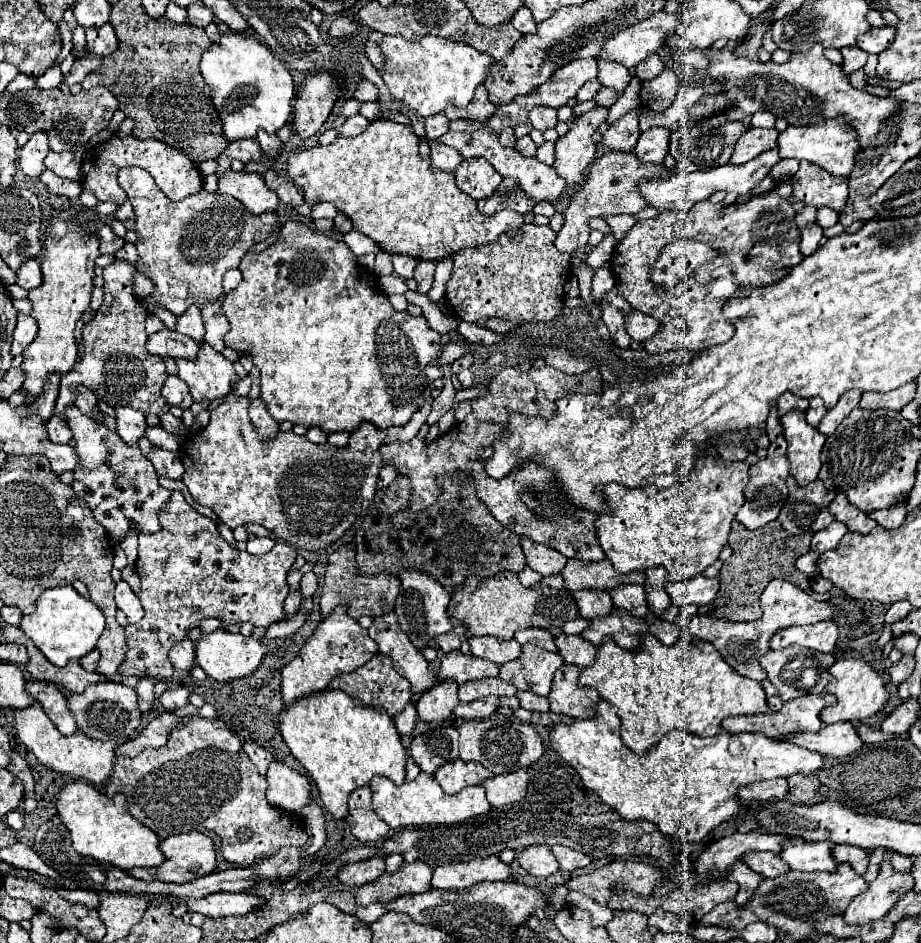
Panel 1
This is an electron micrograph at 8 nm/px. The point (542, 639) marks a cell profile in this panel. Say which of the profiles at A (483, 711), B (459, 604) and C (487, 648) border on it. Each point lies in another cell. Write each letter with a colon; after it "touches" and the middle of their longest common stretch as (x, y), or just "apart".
A: apart
B: touches (530, 627)
C: touches (517, 641)

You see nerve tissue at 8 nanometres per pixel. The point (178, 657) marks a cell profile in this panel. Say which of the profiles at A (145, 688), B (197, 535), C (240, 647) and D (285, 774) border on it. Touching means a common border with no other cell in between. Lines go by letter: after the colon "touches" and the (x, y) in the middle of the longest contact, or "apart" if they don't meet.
A: apart
B: touches (169, 651)
C: touches (194, 653)
D: apart

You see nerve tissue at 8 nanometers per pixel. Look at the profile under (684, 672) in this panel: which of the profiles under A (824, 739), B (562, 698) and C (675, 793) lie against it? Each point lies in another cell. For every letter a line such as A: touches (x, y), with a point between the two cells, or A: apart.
A: apart
B: touches (587, 685)
C: touches (658, 740)

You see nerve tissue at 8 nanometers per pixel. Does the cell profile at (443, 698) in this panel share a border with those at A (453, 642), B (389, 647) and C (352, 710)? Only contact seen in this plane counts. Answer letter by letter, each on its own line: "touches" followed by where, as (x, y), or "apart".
A: apart
B: touches (428, 688)
C: apart

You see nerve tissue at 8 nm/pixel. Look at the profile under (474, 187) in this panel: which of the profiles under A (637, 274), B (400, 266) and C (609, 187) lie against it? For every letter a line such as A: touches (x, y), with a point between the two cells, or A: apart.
A: apart
B: apart
C: apart

